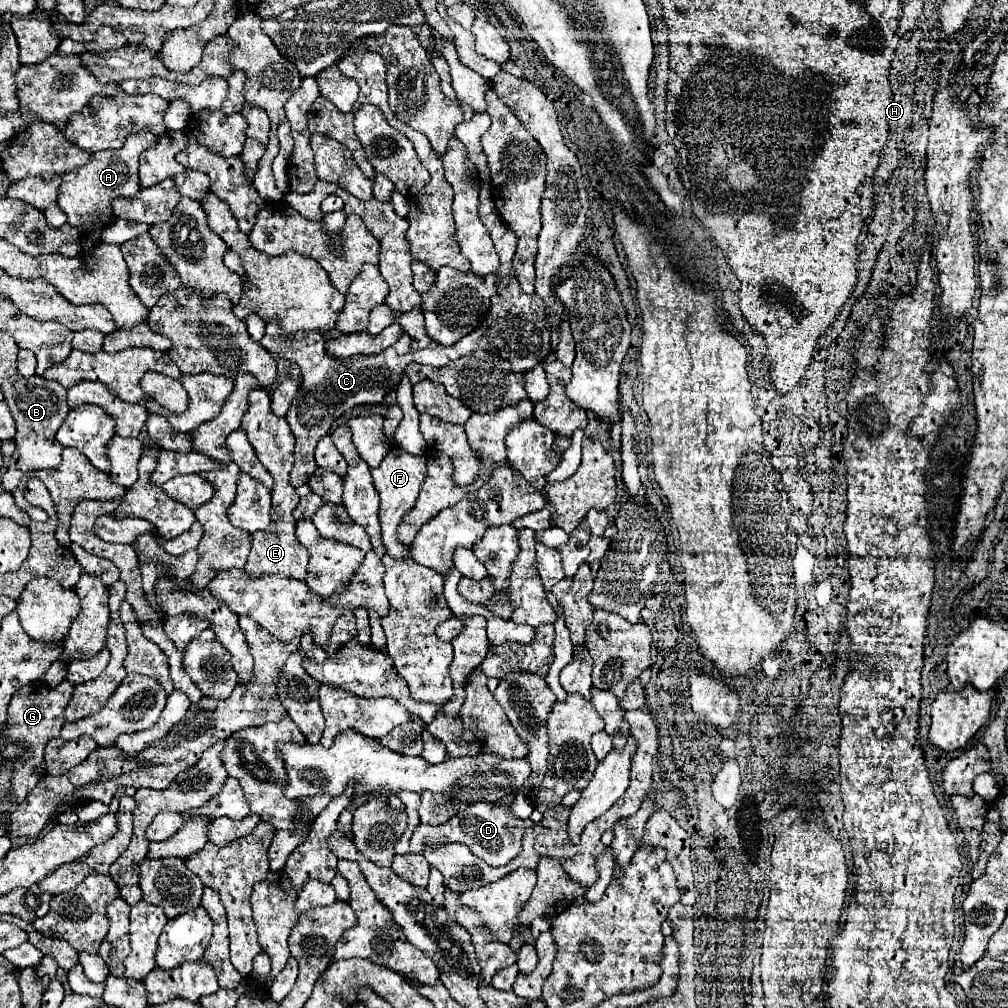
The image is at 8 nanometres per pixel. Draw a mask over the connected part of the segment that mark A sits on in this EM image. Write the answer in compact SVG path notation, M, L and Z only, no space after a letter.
M142 128L140 132L130 132L124 140L124 146L118 150L102 150L90 156L90 162L66 172L62 176L62 186L58 192L58 206L68 216L70 226L78 226L84 230L92 228L104 228L112 222L112 202L118 198L134 198L140 190L140 178L138 178L138 156L154 146L158 142L158 136Z

